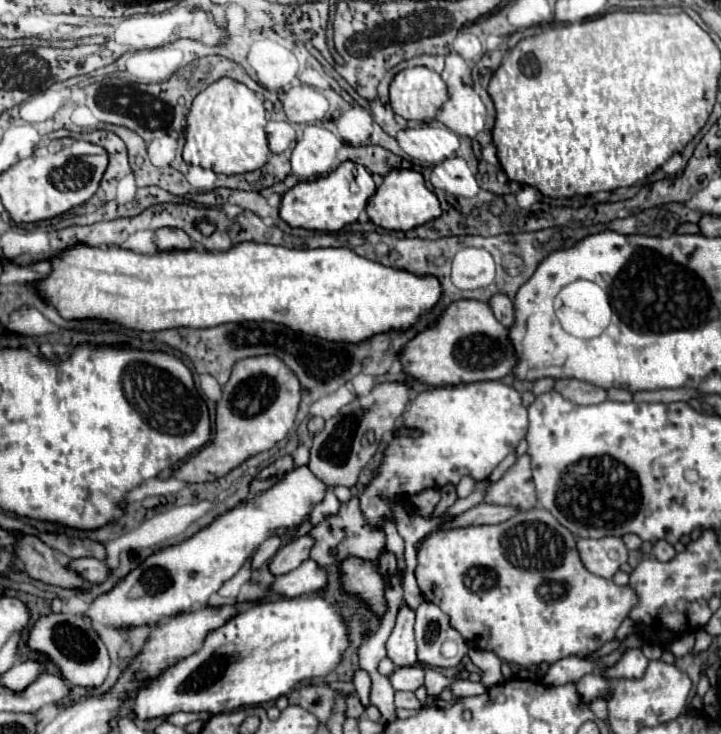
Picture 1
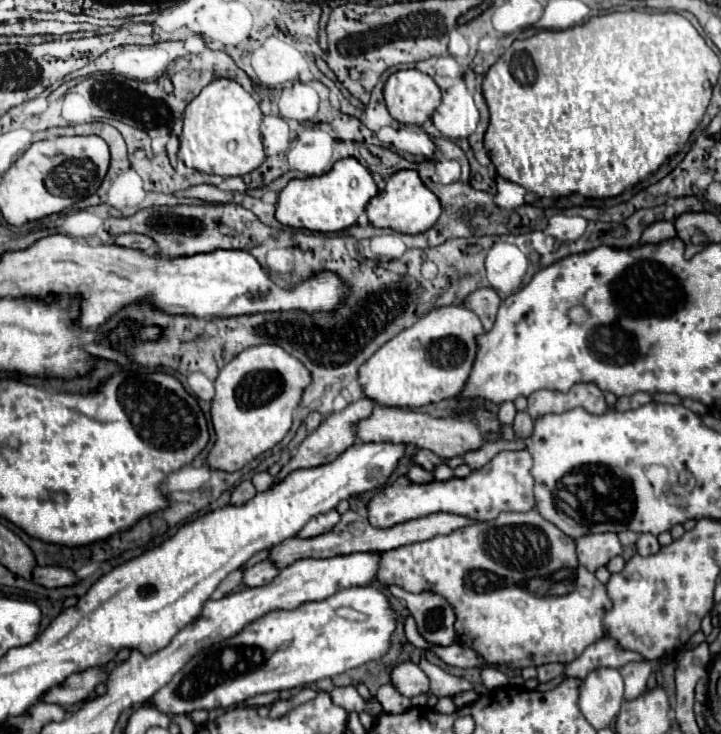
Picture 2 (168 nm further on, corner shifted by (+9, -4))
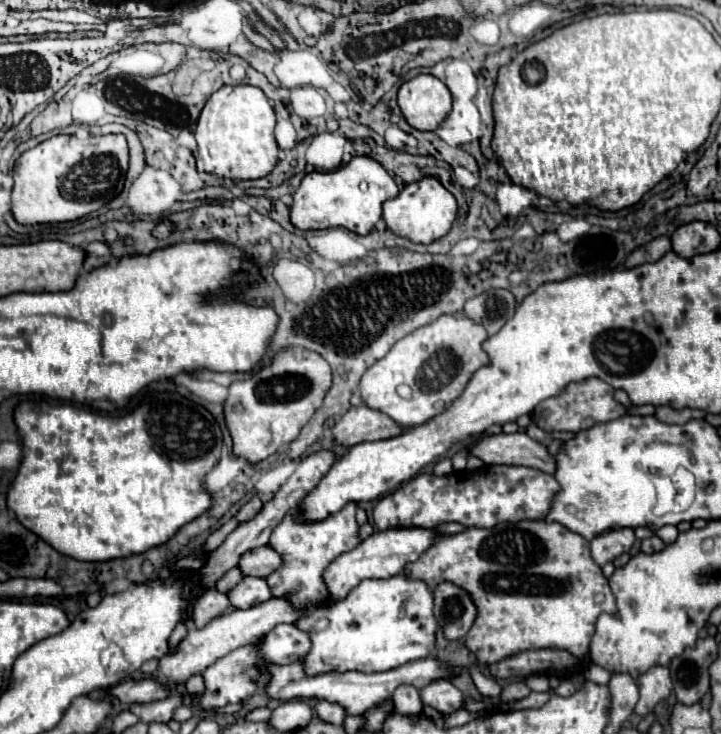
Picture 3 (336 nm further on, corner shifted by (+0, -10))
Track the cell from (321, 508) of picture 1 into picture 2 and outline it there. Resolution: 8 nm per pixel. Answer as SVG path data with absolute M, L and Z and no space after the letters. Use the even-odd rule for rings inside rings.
M336 509L322 513L320 517L312 517L312 521L308 521L308 525L304 525L304 529L298 533L298 537L314 537L316 533L324 533L324 531L332 529L336 525L336 521L340 521L340 515Z

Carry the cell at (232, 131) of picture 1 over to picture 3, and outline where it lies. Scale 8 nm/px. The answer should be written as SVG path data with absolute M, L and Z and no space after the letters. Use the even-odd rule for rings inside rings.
M225 85L205 103L197 121L195 139L199 145L199 171L227 179L261 179L279 161L279 147L273 135L275 111L267 95L253 85Z

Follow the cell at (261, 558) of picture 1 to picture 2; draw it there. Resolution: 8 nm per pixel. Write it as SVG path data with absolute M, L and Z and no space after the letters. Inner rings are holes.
M242 569L232 571L232 573L216 587L216 593L212 593L212 599L220 599L220 597L228 595L234 587L238 587L238 585L242 583L242 577L244 577L244 571L242 571Z

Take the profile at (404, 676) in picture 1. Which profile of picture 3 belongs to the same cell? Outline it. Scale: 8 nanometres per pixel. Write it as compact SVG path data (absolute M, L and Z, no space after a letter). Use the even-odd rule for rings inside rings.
M449 681L449 683L431 683L421 691L421 701L423 705L429 705L445 715L455 713L457 709L463 707L465 695Z

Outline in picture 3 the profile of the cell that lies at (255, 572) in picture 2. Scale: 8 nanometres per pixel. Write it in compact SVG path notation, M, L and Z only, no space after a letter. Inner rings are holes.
M243 577L231 591L227 591L229 605L235 609L249 609L253 605L259 605L263 601L271 599L271 591L265 583L265 579L253 579Z

